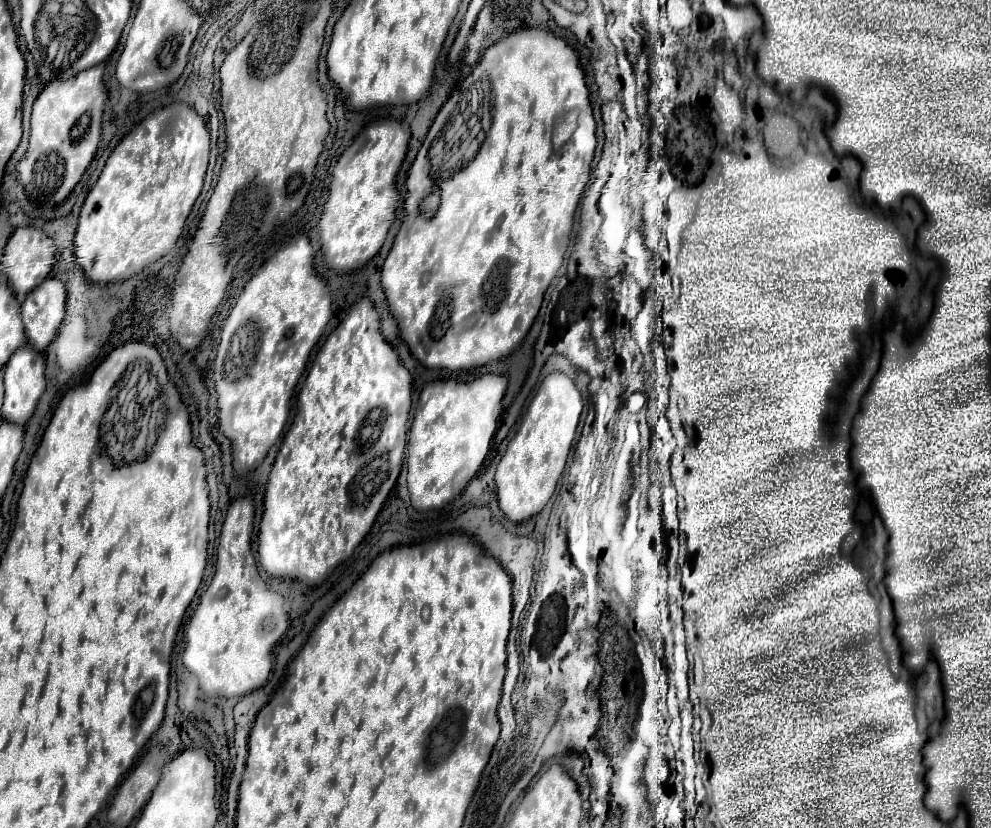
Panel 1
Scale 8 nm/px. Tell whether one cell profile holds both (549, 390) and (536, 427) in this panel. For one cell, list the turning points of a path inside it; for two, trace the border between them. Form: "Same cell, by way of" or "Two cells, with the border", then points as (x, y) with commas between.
Same cell, by way of (552, 409)

